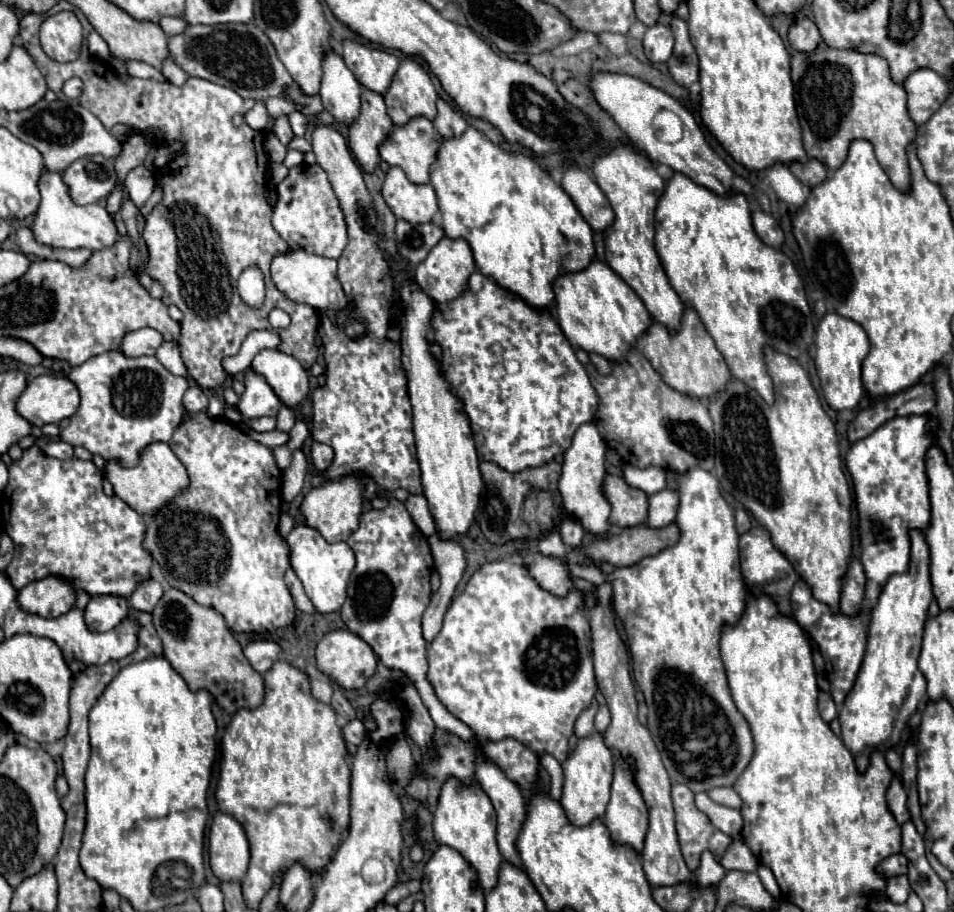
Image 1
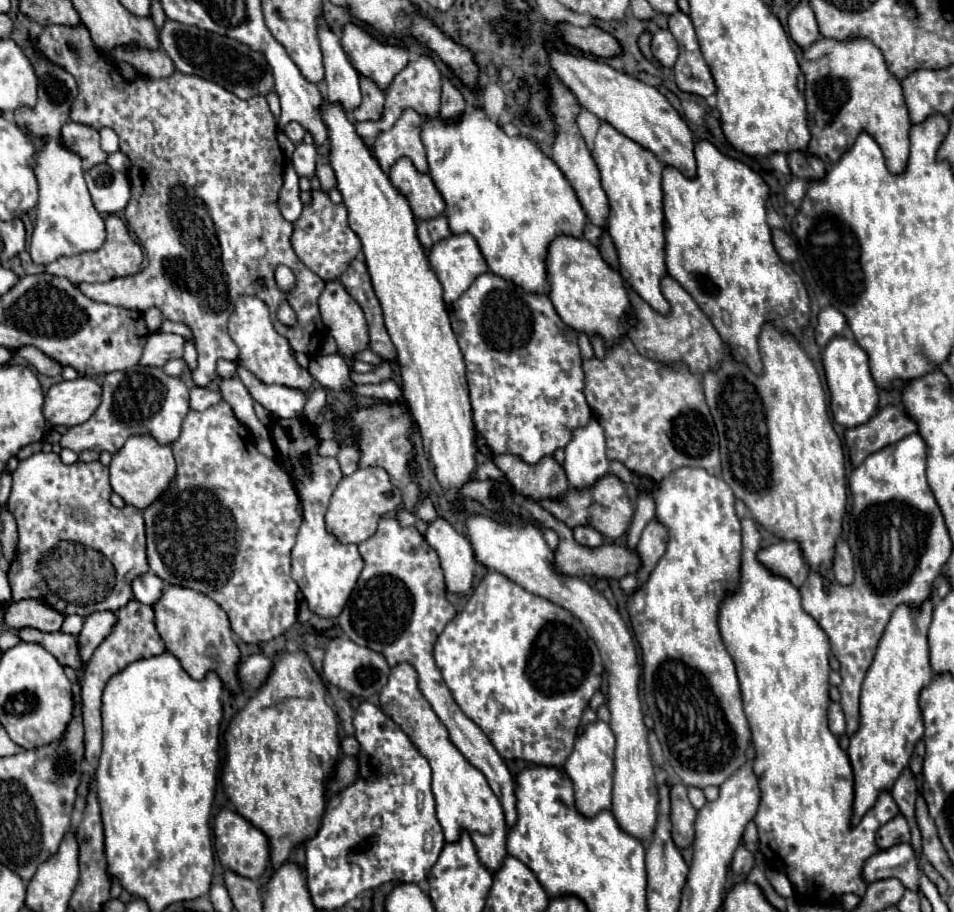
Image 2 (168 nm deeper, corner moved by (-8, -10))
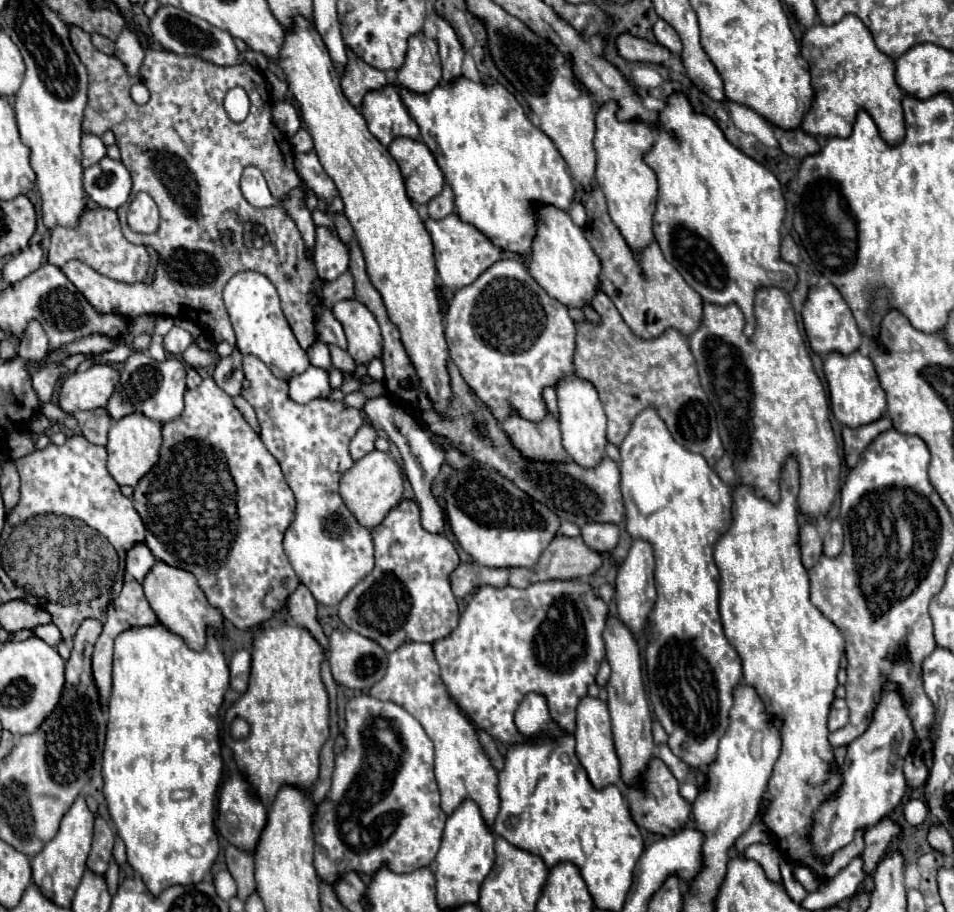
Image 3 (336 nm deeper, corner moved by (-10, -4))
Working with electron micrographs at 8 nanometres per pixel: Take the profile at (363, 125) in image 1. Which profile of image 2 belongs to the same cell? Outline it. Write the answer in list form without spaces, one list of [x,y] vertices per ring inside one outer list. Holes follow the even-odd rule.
[[[361,77],[361,93],[363,93],[363,101],[353,111],[355,119],[357,121],[379,121],[383,113],[385,93],[367,77]]]

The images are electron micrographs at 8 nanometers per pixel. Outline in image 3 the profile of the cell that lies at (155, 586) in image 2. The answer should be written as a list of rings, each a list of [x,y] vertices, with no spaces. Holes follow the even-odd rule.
[[[135,543],[135,547],[131,547],[131,551],[127,551],[127,573],[135,579],[135,581],[143,581],[147,571],[153,567],[155,557],[151,555],[151,549],[145,543]]]

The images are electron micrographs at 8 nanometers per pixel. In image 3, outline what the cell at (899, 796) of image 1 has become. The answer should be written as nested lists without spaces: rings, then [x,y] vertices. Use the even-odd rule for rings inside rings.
[[[883,819],[879,825],[869,827],[863,833],[863,841],[865,841],[865,849],[861,853],[863,859],[863,871],[865,875],[871,875],[875,871],[877,861],[885,855],[889,843],[899,835],[899,825],[893,823],[891,819]]]

